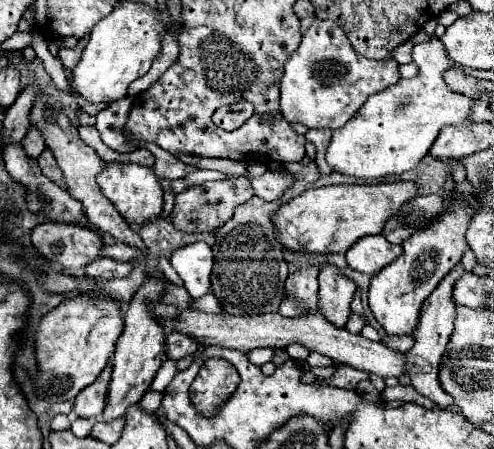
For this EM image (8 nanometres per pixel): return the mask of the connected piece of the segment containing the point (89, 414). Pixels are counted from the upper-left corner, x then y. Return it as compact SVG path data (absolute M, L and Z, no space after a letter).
M107 363L105 371L101 371L101 375L97 377L97 381L95 381L93 385L85 387L85 389L75 397L73 411L75 411L79 417L99 421L99 419L101 419L101 413L103 413L103 409L105 409L109 381L111 381L111 363Z

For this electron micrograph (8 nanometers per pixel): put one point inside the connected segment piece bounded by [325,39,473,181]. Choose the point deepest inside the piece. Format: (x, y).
(392, 130)

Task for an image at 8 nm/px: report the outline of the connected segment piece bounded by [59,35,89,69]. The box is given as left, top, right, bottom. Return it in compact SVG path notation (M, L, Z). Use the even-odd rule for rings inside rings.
M85 35L85 39L81 39L81 41L79 41L79 45L77 45L77 47L73 47L73 49L67 49L67 47L59 49L59 59L61 59L63 67L73 69L73 67L79 63L79 57L81 57L83 47L87 45L87 39L89 39L89 35Z

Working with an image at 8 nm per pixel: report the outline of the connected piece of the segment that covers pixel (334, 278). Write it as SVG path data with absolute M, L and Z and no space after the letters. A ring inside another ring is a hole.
M325 265L319 273L319 311L325 311L325 319L335 327L345 327L351 315L351 299L355 295L355 283L349 281L333 265Z

